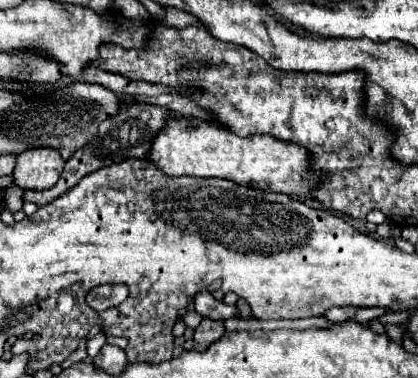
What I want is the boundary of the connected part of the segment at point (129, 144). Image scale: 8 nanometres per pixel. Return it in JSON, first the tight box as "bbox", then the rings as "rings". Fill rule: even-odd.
{"bbox":[26,102,170,206],"rings":[[[136,102],[134,106],[130,106],[130,110],[124,110],[124,112],[118,112],[116,116],[108,118],[106,122],[102,122],[96,138],[86,144],[82,150],[78,150],[64,166],[64,172],[60,176],[60,180],[56,182],[54,188],[50,190],[30,190],[26,192],[26,202],[34,202],[38,206],[42,204],[50,204],[52,200],[56,200],[60,194],[64,194],[66,190],[70,190],[74,184],[78,184],[86,174],[90,172],[96,172],[104,166],[112,166],[112,164],[118,164],[122,160],[126,160],[128,156],[130,158],[148,158],[150,154],[150,146],[154,142],[154,138],[160,134],[160,130],[166,128],[168,124],[168,118],[170,118],[170,110],[162,110],[162,106],[150,106],[150,104],[140,104]]]}

